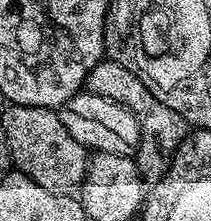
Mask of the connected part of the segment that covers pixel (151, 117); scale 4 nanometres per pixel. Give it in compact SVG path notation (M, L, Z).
M105 57L98 65L94 65L94 69L90 69L86 87L89 92L121 103L126 109L130 109L130 113L134 113L134 117L140 122L140 144L134 158L145 184L157 183L170 169L177 149L189 137L190 124L181 115L174 113L170 105L162 105L162 101L158 101L158 97L154 97L154 93L150 93L150 89L146 89L146 85L142 85L142 81L138 81L138 77L130 73L130 69L126 69L126 65L118 65L118 61L113 59Z

